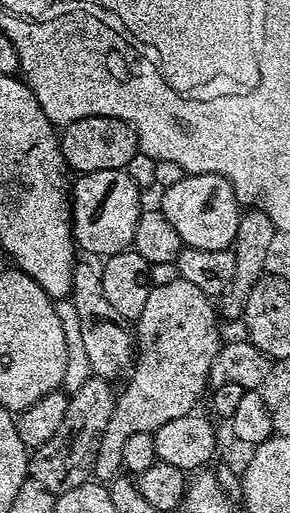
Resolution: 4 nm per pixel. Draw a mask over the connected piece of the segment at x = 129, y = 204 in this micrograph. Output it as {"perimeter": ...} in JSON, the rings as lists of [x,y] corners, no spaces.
{"perimeter":[[[102,169],[98,173],[80,175],[77,180],[70,187],[72,233],[77,248],[101,257],[129,250],[142,210],[141,188],[129,177],[127,170]]]}

